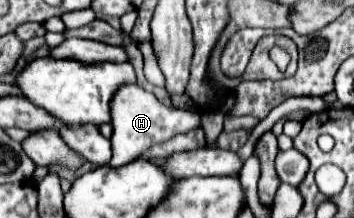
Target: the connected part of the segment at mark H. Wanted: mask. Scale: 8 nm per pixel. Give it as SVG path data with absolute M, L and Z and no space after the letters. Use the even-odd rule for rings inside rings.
M128 83L120 87L120 91L116 91L116 95L112 97L110 125L114 127L110 167L120 167L134 161L140 153L144 153L154 143L162 143L178 133L186 133L194 127L200 127L200 115L186 109L168 109L154 97L154 93L144 91L140 85Z

